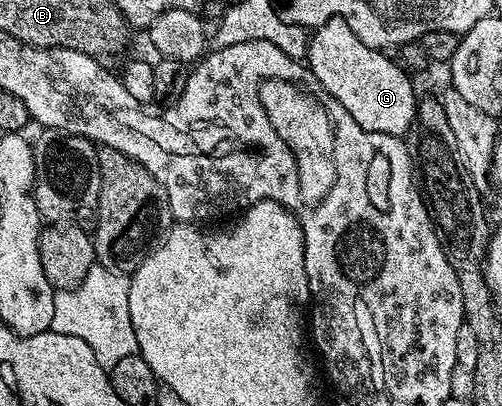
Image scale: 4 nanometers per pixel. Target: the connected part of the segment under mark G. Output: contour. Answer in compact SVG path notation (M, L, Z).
M333 17L312 30L307 64L326 91L347 107L347 115L359 127L399 138L404 138L413 128L419 100L418 94L413 94L414 78L388 52L363 43L343 19Z

